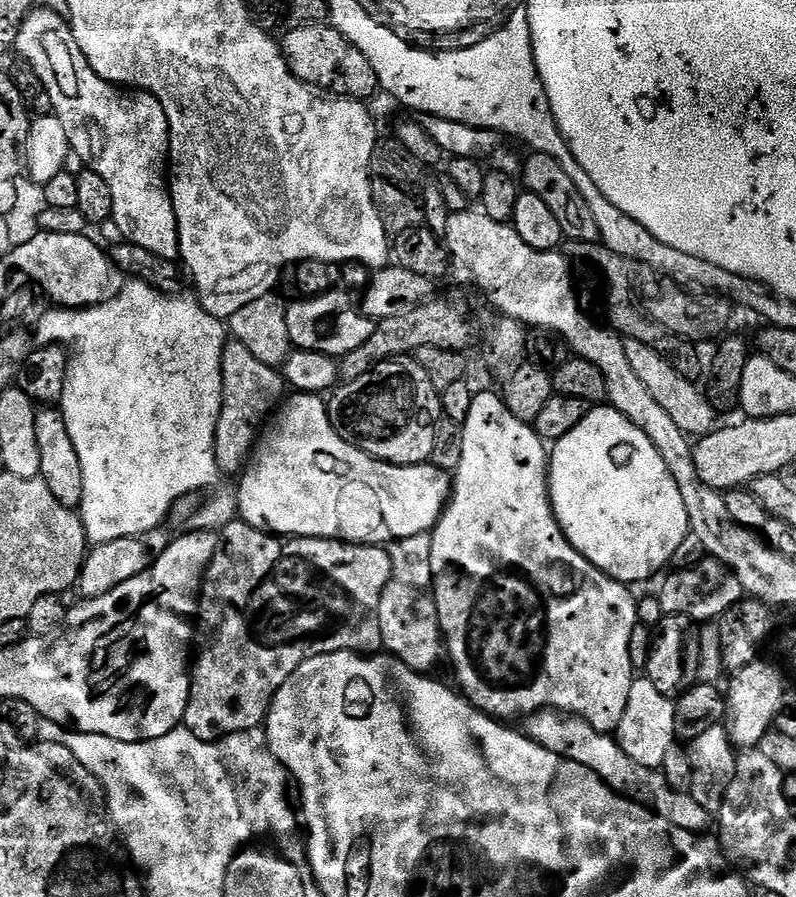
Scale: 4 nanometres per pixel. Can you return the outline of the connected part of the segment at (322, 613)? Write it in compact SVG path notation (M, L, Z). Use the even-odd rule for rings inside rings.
M239 518L232 520L227 526L219 529L218 539L216 541L216 549L214 550L214 558L208 563L208 569L204 572L204 582L200 586L198 593L198 617L200 621L195 621L194 624L194 663L190 668L190 675L192 677L192 685L190 686L190 698L186 706L186 714L182 721L183 727L187 728L189 732L199 738L200 740L222 740L230 734L238 734L246 730L254 730L261 727L268 719L268 711L272 705L272 699L276 697L276 691L281 688L285 682L292 677L294 670L298 670L298 666L302 666L302 662L306 662L315 656L325 656L326 654L334 654L335 652L355 652L357 654L376 654L384 647L382 642L382 630L378 626L378 602L382 598L382 590L386 590L386 586L392 583L394 577L392 575L392 558L391 555L383 547L375 544L349 544L346 540L324 540L321 536L293 536L285 538L275 535L263 528L255 528L250 526Z

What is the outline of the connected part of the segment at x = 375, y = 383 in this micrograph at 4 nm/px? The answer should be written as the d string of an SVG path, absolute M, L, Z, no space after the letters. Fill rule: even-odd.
M397 358L370 369L362 378L341 383L327 401L332 429L346 442L388 464L431 461L434 426L442 418L440 392L416 358Z

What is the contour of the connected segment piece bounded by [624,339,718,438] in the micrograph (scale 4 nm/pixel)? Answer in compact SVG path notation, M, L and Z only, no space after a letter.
M625 339L624 349L626 358L630 358L630 366L634 370L634 374L638 374L638 382L645 384L646 390L650 390L650 394L654 394L654 402L658 402L658 406L662 406L662 410L666 410L666 414L670 414L670 418L674 418L675 424L689 438L706 436L717 427L718 414L712 409L712 400L704 397L696 389L697 385L693 381L682 378L682 374L678 374L678 370L674 370L674 366L667 356L658 354L658 350L646 346L646 342L637 340Z

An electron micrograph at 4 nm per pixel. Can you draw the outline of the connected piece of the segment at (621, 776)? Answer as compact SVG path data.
M545 710L532 713L523 721L523 724L523 735L533 740L535 744L562 758L573 760L594 770L594 774L601 776L625 800L635 800L636 803L643 804L657 816L666 818L666 822L697 834L703 833L707 829L704 827L711 820L713 823L713 813L698 806L698 802L694 802L694 798L689 793L674 790L674 786L670 786L670 782L666 782L663 771L638 766L638 762L634 762L634 758L630 758L630 754L626 754L620 748L620 742L615 735L594 730L594 726L590 726L590 722L586 722L580 716Z

